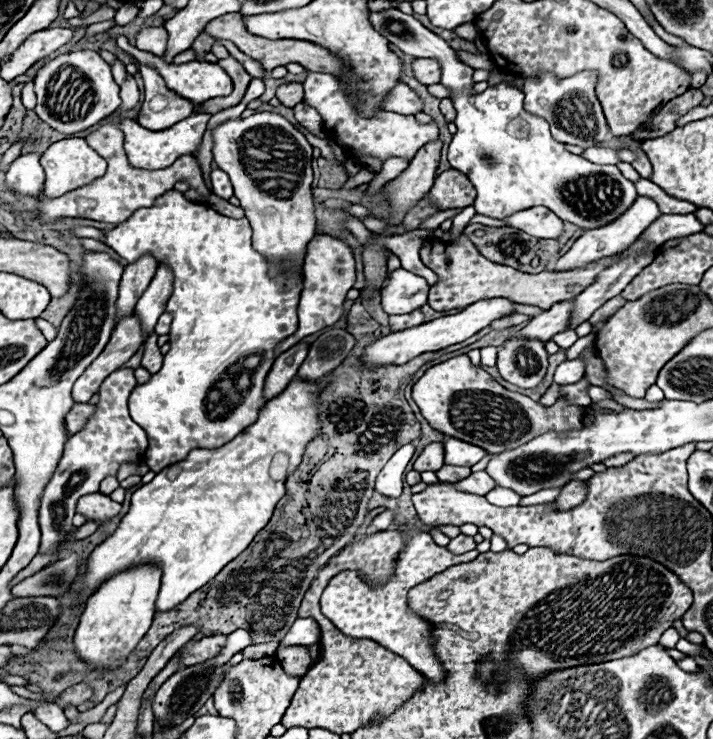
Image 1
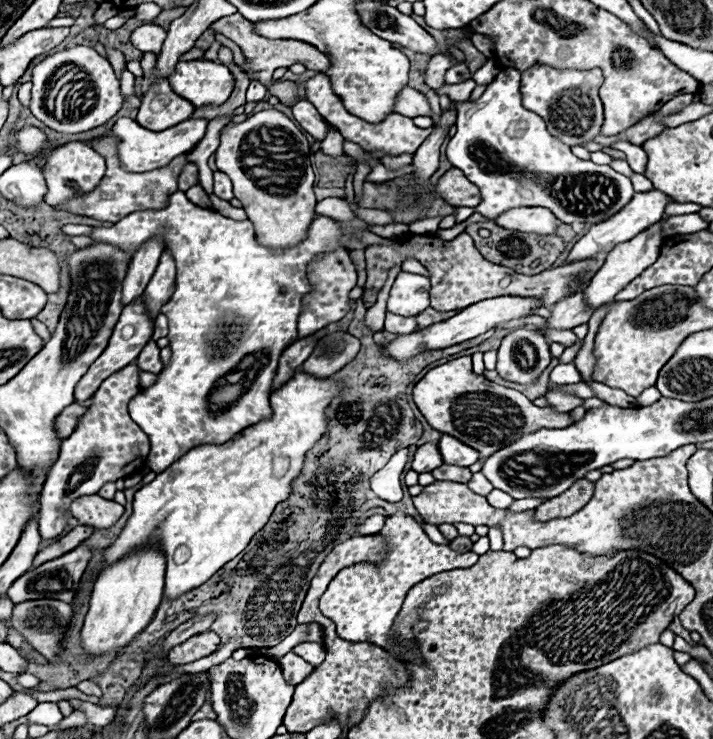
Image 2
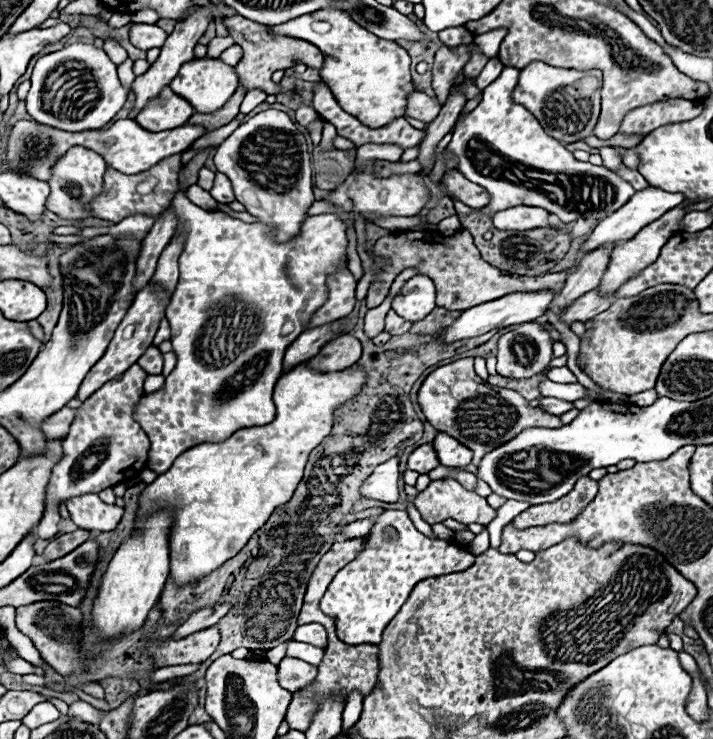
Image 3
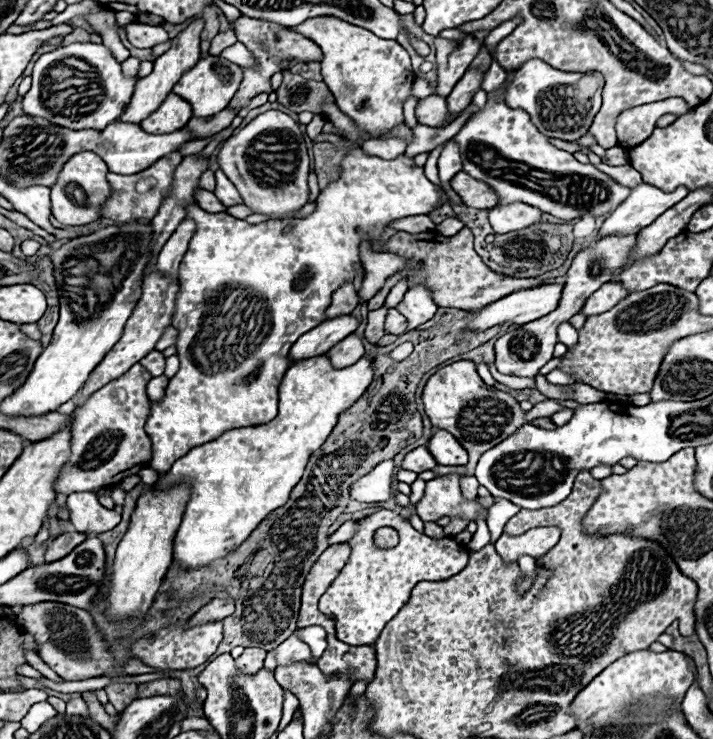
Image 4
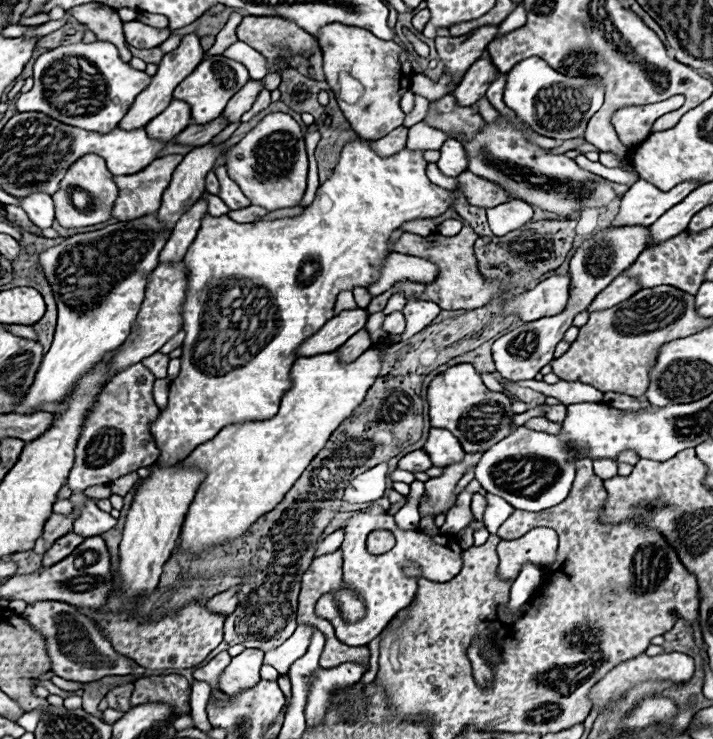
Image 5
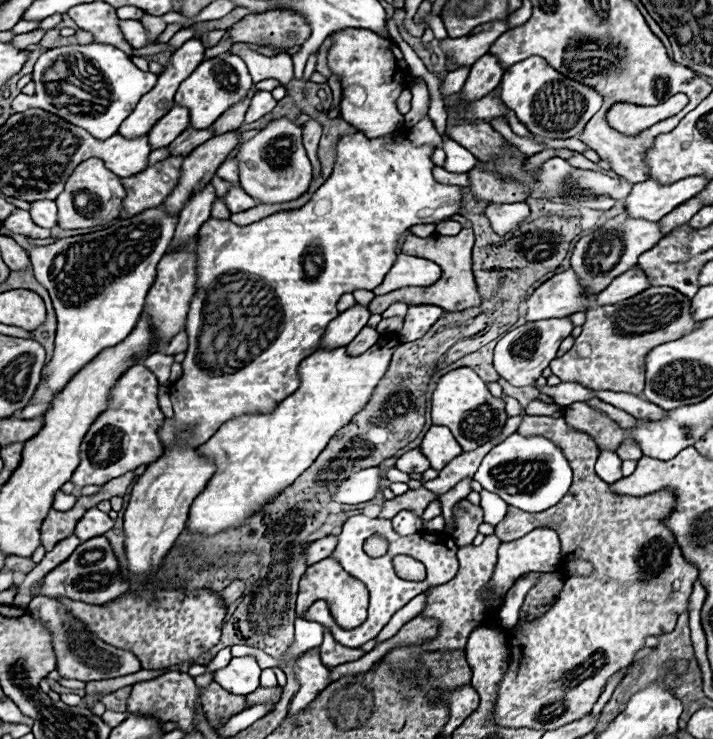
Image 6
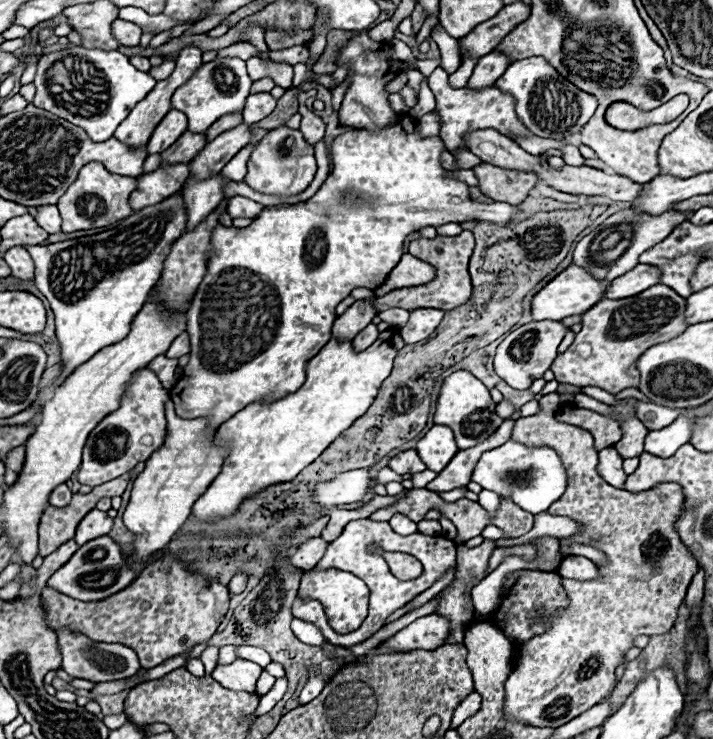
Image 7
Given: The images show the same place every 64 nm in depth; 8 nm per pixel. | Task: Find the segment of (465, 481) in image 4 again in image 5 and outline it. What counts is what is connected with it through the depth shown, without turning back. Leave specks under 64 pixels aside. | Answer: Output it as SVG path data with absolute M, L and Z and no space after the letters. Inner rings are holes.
M472 480L466 490L456 498L456 504L454 504L454 510L456 512L448 512L446 514L446 524L440 528L440 534L456 534L458 530L466 528L468 522L470 522L470 500L472 500L472 494L480 490L480 484L478 480Z

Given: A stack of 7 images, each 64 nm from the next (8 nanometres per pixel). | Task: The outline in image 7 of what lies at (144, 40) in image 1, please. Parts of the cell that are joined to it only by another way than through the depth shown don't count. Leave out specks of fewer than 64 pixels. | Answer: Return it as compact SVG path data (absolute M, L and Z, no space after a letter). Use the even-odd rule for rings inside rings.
M118 18L112 24L112 34L118 40L118 44L122 44L122 46L138 46L140 44L140 36L142 36L142 30L136 24Z

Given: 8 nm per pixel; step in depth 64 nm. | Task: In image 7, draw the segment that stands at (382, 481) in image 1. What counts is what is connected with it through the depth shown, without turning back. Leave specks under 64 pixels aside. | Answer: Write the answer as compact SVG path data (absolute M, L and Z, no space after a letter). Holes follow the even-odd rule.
M348 470L332 480L316 484L312 502L324 508L358 502L362 500L364 494L368 494L370 484L372 484L372 476L368 470Z

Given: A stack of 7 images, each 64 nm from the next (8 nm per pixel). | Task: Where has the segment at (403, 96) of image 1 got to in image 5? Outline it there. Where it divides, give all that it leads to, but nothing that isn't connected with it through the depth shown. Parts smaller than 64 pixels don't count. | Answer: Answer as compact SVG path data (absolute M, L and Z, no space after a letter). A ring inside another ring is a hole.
M452 94L440 98L436 102L436 108L430 106L424 122L446 132L450 138L460 140L460 142L472 140L486 124L476 108L460 106Z

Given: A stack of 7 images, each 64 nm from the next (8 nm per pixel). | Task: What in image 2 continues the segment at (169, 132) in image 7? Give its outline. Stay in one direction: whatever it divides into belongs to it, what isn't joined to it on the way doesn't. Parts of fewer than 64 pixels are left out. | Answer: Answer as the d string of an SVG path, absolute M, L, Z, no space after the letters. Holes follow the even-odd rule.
M160 80L142 98L136 122L148 130L164 130L188 120L192 112L194 106L188 100L174 94L168 86L168 80Z

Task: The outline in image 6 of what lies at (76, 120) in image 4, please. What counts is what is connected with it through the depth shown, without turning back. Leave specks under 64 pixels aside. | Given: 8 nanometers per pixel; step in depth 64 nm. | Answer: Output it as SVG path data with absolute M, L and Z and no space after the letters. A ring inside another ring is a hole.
M72 44L72 46L62 46L62 48L52 48L46 50L36 66L34 66L34 82L36 82L36 94L34 96L16 96L10 104L12 112L24 112L28 108L42 108L46 112L52 112L64 120L68 120L70 124L76 124L84 130L88 130L94 138L104 140L112 134L116 134L118 124L132 112L132 108L138 104L140 96L144 96L148 90L154 88L158 76L152 72L142 72L138 70L132 60L120 52L114 46L106 46L106 44ZM76 54L80 54L78 58L86 60L86 64L92 64L100 76L94 76L94 80L84 80L82 76L76 76L74 84L60 84L64 80L60 80L58 76L54 76L54 64L60 58L76 58Z

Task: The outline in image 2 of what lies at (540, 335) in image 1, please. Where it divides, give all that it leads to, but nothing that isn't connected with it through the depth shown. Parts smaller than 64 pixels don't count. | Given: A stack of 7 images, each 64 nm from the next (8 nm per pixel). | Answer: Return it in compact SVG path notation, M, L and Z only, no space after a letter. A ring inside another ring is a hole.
M578 292L574 296L566 296L564 300L560 300L554 306L552 316L546 322L554 330L570 330L570 328L574 328L578 324L586 324L596 310L598 308L588 306L586 294Z

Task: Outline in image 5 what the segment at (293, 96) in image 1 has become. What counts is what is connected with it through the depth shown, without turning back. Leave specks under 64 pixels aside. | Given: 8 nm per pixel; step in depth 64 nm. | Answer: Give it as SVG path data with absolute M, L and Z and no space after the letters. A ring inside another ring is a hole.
M246 16L236 28L236 36L268 58L269 73L276 72L282 56L289 63L296 54L318 51L314 38L304 28L280 16ZM250 80L250 82L228 102L226 110L222 112L224 122L226 122L226 124L240 122L242 114L248 112L248 108L252 108L252 104L254 104L256 96L260 94L260 90L264 90L262 84L260 84L260 80Z

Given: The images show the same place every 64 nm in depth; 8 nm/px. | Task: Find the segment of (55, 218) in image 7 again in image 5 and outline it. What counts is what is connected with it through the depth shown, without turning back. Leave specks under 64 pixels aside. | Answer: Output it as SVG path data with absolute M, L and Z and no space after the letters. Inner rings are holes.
M32 194L26 198L20 198L22 208L30 216L30 220L38 228L50 228L54 222L54 202L50 196L44 194Z

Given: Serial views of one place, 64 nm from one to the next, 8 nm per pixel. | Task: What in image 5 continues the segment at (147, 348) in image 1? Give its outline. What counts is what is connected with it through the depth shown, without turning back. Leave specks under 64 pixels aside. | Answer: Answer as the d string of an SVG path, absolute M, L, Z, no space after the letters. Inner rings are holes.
M156 352L156 354L152 354L152 356L148 356L148 358L142 360L142 364L144 364L156 378L166 378L168 362L170 362L170 358L168 358L166 354L162 354L162 352Z

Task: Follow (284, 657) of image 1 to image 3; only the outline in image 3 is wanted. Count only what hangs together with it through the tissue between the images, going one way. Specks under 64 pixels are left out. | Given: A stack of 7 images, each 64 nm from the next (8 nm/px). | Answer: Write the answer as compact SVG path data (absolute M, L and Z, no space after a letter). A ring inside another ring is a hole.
M284 658L278 664L278 682L282 688L286 688L290 692L308 688L314 682L316 674L318 674L316 666L296 660L296 658Z

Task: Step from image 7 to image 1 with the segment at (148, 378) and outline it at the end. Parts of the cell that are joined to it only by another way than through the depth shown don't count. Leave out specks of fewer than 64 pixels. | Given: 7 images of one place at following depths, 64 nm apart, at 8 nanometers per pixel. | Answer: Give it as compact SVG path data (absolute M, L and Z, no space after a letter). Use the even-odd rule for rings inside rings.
M120 368L112 372L98 390L100 400L96 402L94 414L88 418L86 426L74 436L70 436L68 442L64 444L64 454L40 498L40 528L42 528L40 552L56 550L58 546L64 544L64 540L70 538L70 534L74 532L72 516L80 496L98 492L100 482L108 476L116 476L122 464L142 460L148 448L148 438L146 432L138 424L134 424L128 414L128 398L134 388L136 388L134 368Z

